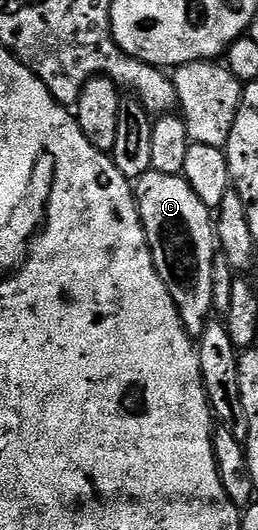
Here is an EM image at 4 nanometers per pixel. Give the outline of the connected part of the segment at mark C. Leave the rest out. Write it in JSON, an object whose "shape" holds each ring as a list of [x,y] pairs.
{"shape":[[[151,170],[136,181],[133,189],[144,234],[152,250],[152,262],[156,262],[160,278],[164,278],[164,286],[168,286],[172,302],[176,302],[176,310],[187,334],[197,338],[206,329],[206,323],[214,312],[212,266],[216,255],[216,220],[212,209],[200,202],[196,190],[188,186],[183,175],[160,174]]]}

